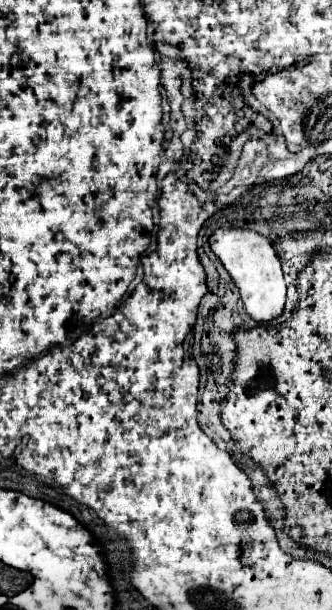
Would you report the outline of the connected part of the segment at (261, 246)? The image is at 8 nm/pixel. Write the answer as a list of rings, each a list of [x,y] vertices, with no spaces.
[[[218,228],[210,236],[210,248],[238,286],[248,316],[258,322],[270,322],[272,318],[282,314],[286,284],[280,270],[280,260],[268,238],[248,228]]]

